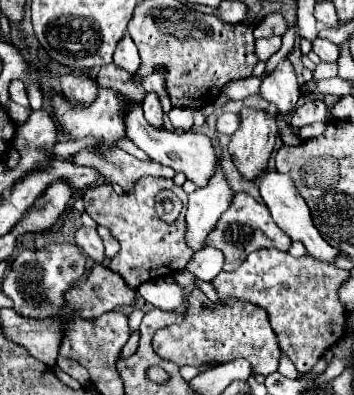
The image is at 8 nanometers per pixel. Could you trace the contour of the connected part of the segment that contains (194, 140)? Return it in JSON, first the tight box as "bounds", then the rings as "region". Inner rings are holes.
{"bounds":[125,104,219,188],"region":[[[133,104],[131,110],[127,112],[125,128],[127,128],[129,140],[135,142],[141,150],[145,150],[151,160],[155,160],[159,164],[165,164],[165,166],[173,168],[175,172],[183,172],[187,176],[187,180],[191,180],[197,188],[207,186],[209,180],[211,180],[211,174],[215,174],[215,168],[219,166],[219,160],[217,160],[217,154],[213,150],[213,142],[211,142],[209,136],[205,136],[201,132],[175,134],[175,132],[169,132],[169,130],[155,130],[143,118],[143,110],[141,110],[139,104]]]}

